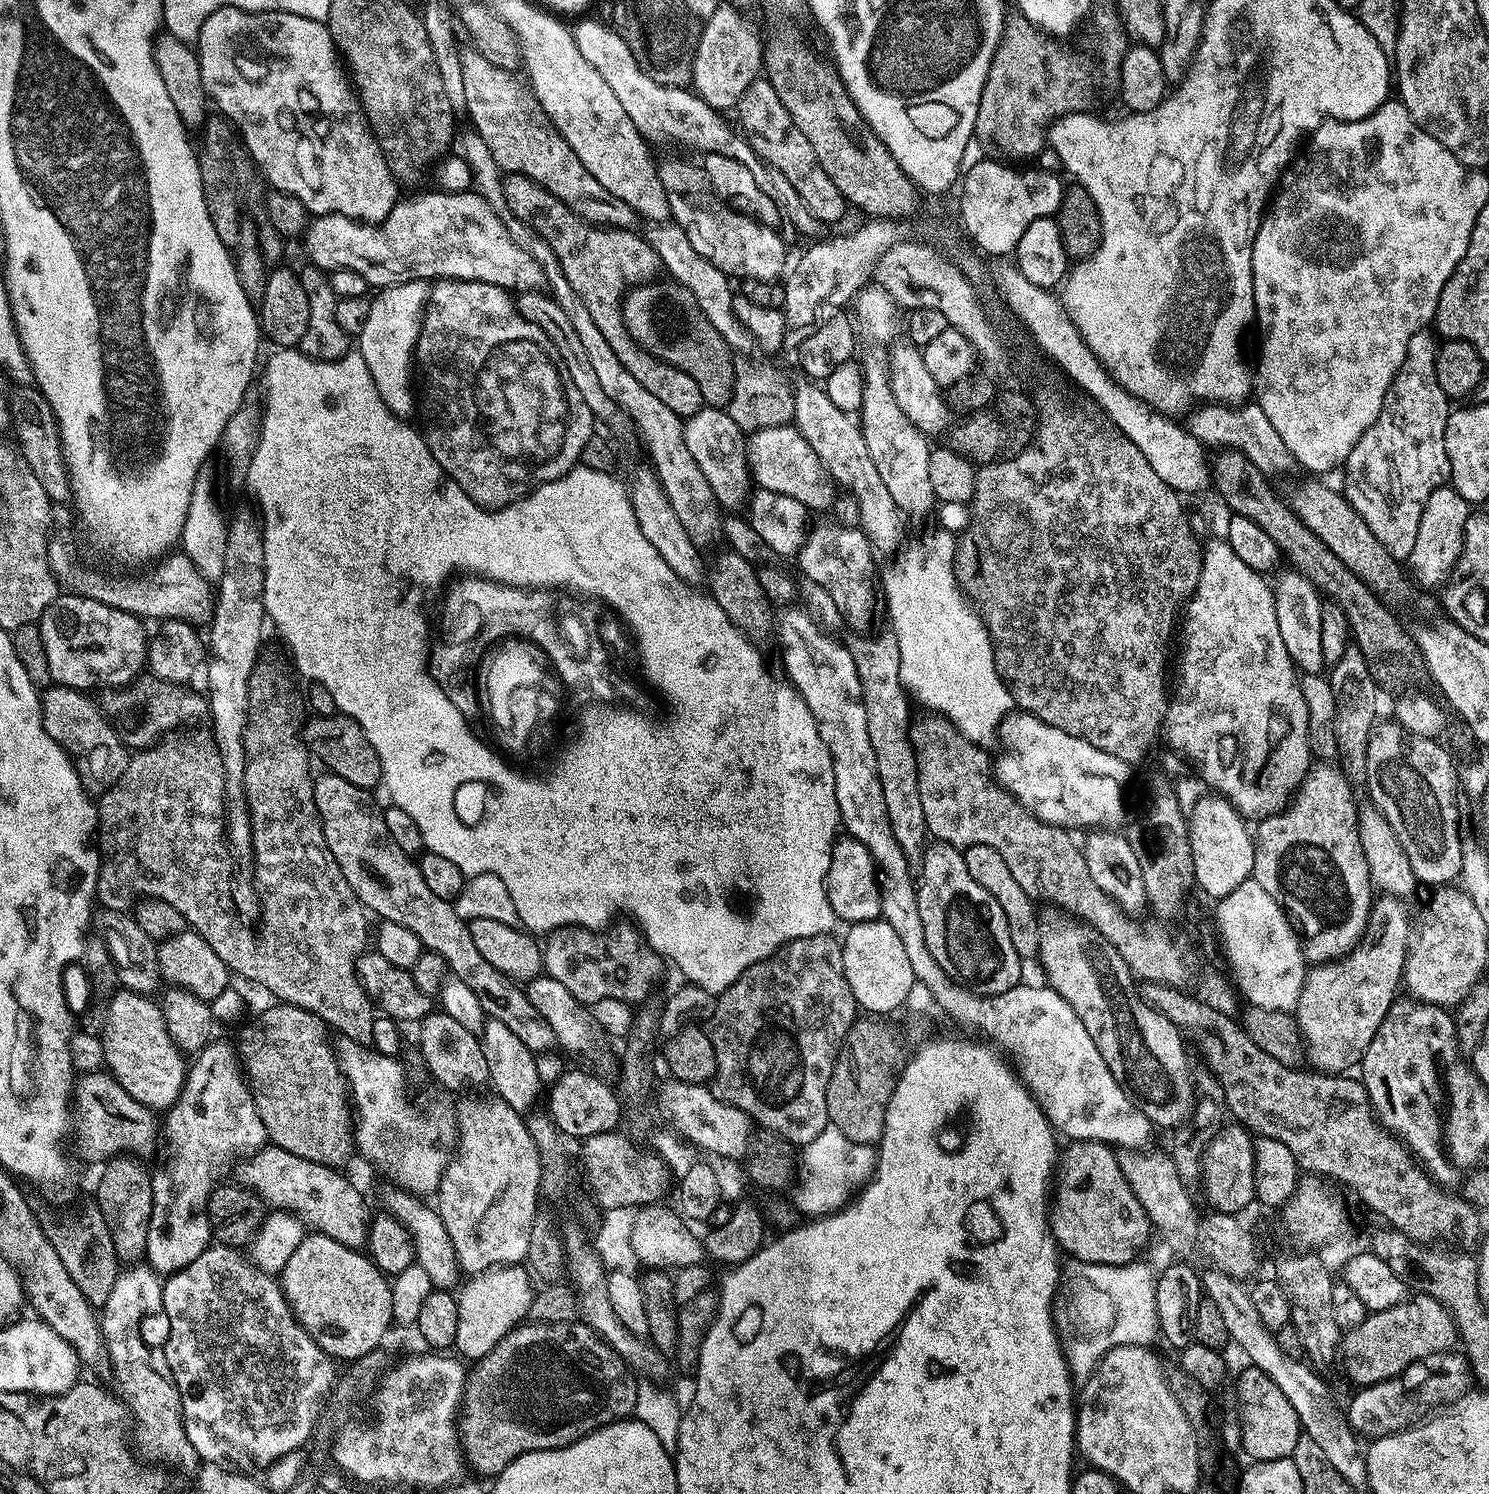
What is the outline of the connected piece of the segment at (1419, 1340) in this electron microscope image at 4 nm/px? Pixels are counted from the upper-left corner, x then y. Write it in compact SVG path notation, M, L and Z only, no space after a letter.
M1416 1294L1403 1303L1371 1313L1358 1326L1347 1329L1340 1341L1344 1372L1356 1386L1394 1380L1414 1362L1449 1351L1457 1343L1452 1315L1432 1296Z

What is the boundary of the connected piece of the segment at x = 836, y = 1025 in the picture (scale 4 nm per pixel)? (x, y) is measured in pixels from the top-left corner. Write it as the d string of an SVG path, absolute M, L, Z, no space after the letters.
M831 935L807 936L798 938L784 944L781 948L773 952L766 960L760 960L754 966L750 966L742 975L729 986L722 997L720 1004L724 1007L724 1025L720 1028L720 1036L711 1037L713 1050L716 1059L716 1073L710 1081L710 1089L717 1100L722 1100L728 1104L736 1105L742 1109L746 1115L750 1116L758 1125L769 1128L769 1133L775 1134L779 1139L793 1145L803 1146L810 1143L822 1132L824 1128L829 1127L828 1111L826 1110L826 1086L830 1082L832 1067L836 1061L836 1054L840 1050L840 1043L848 1033L848 1027L852 1021L857 1019L858 1005L851 993L850 986L846 982L846 974L842 966L841 945L831 940Z

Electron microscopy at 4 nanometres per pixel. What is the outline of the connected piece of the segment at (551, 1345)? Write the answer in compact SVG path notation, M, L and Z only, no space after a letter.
M521 1322L512 1327L488 1354L480 1360L475 1361L467 1373L464 1385L464 1399L458 1413L458 1435L464 1459L471 1467L473 1464L482 1475L495 1478L500 1475L502 1470L506 1470L506 1466L510 1466L510 1462L514 1462L522 1454L541 1452L542 1450L550 1450L551 1448L565 1448L574 1442L578 1442L578 1438L590 1434L602 1426L612 1424L615 1420L629 1419L636 1411L637 1387L637 1377L634 1375L632 1369L629 1368L628 1363L609 1344L605 1344L596 1333L591 1332L582 1322Z

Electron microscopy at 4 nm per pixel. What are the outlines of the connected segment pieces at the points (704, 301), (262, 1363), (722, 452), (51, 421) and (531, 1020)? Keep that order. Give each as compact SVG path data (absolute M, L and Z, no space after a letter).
M656 222L649 228L652 229L646 232L646 239L649 246L658 254L663 271L683 288L690 290L690 294L694 294L694 302L698 302L702 314L706 314L706 318L710 318L714 330L718 330L718 334L722 334L722 338L728 343L733 353L751 353L748 351L753 351L754 348L752 336L746 330L746 326L742 326L742 322L738 322L738 318L732 310L734 288L733 285L732 288L728 285L729 274L718 270L718 266L706 262L706 258L702 258L702 254L698 254L698 250L694 250L694 246L690 246L690 242L679 224Z
M219 1242L213 1243L211 1247L214 1254L210 1254L210 1260L212 1262L216 1260L216 1264L210 1266L210 1268L214 1268L214 1274L210 1272L208 1288L214 1288L214 1294L210 1296L210 1300L214 1298L218 1312L212 1316L212 1320L208 1320L208 1318L204 1320L204 1324L210 1322L210 1328L206 1328L204 1334L200 1334L202 1338L200 1336L188 1338L188 1340L196 1340L194 1344L164 1344L166 1366L170 1366L170 1374L174 1378L176 1390L180 1395L180 1420L184 1424L186 1438L190 1438L190 1444L194 1446L197 1457L203 1463L216 1463L224 1468L248 1470L248 1467L252 1464L252 1456L261 1466L267 1466L276 1457L284 1456L287 1452L303 1449L311 1441L312 1429L320 1416L322 1405L328 1400L333 1385L338 1380L338 1371L336 1372L335 1366L337 1367L337 1365L334 1363L333 1357L321 1352L312 1335L297 1322L296 1315L290 1310L290 1306L284 1297L284 1291L280 1288L279 1279L275 1275L263 1272L258 1264L253 1263L239 1247Z
M711 406L698 409L694 415L683 421L683 426L686 450L690 450L694 462L698 462L698 470L706 474L706 482L710 482L710 490L716 497L717 505L724 510L738 509L736 507L740 503L743 505L750 496L748 459L744 456L745 433L724 408Z
M17 387L11 393L12 418L18 430L18 451L25 462L34 470L34 478L42 482L42 490L54 502L73 499L73 485L70 483L70 467L65 459L63 442L60 440L60 427L52 413L47 398L37 387Z
M322 774L314 780L313 798L326 842L365 909L369 913L377 912L381 921L406 926L418 936L427 951L441 955L447 971L474 990L485 1017L504 1023L522 1046L534 1054L553 1051L557 1042L554 1030L550 1030L550 1022L530 1006L525 989L517 981L502 974L502 970L494 970L494 966L482 958L482 953L474 946L474 938L470 938L468 921L458 918L455 903L438 898L438 894L433 894L430 886L426 886L419 863L390 838L381 805L376 805L375 793L354 786L340 775Z

